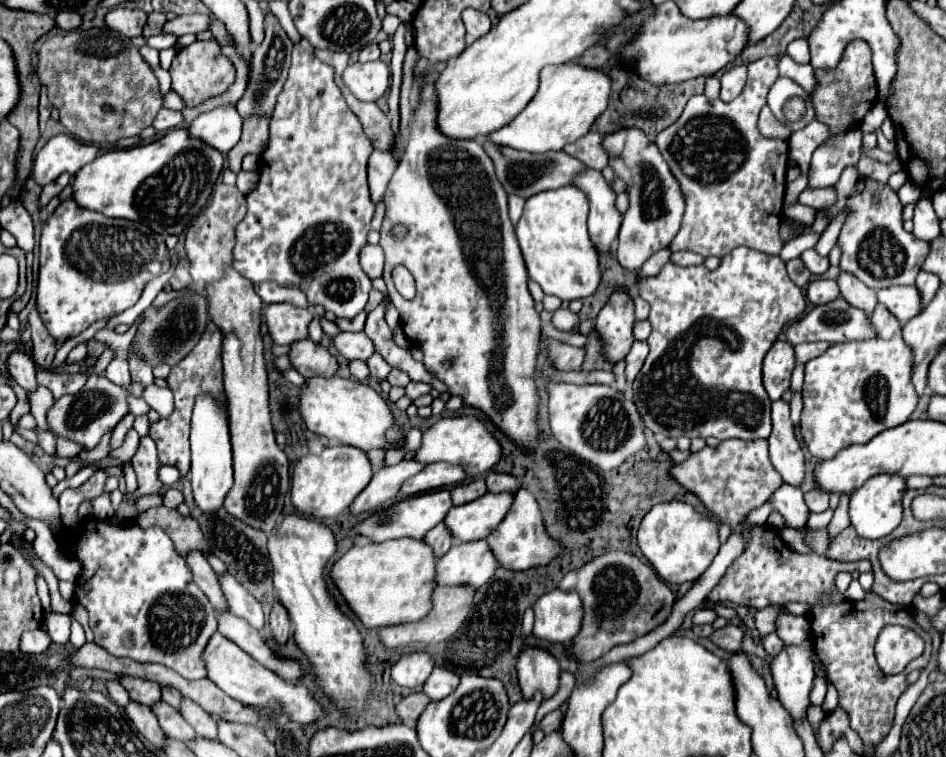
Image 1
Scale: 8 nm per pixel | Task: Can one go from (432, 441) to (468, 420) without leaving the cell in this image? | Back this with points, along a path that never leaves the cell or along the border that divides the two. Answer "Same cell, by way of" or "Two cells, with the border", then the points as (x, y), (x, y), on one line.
Same cell, by way of (438, 433)

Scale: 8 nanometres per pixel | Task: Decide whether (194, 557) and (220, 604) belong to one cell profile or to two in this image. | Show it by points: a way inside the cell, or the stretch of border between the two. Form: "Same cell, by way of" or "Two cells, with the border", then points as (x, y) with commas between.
Same cell, by way of (211, 581)

